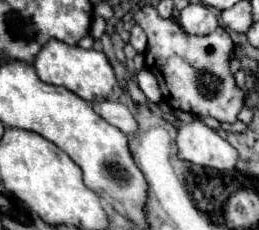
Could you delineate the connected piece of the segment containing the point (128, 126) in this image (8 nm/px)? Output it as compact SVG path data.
M100 100L100 102L90 102L92 110L96 114L100 114L108 124L116 126L118 130L122 130L126 136L132 136L134 132L138 132L138 122L134 120L134 116L130 114L130 110L120 104L120 102L112 102L112 100Z

